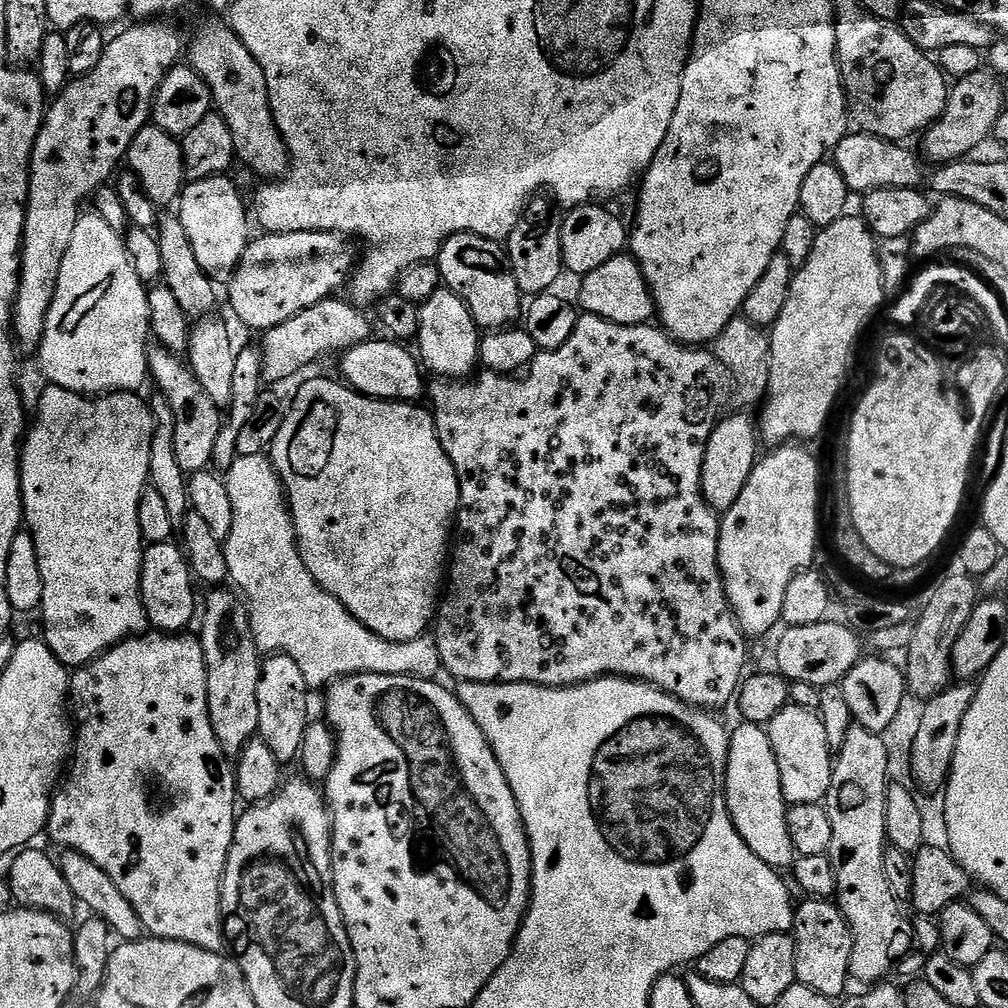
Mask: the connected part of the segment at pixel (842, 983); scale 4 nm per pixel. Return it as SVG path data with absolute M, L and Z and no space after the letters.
M808 898L805 904L795 909L790 933L794 946L794 966L796 967L796 983L810 986L810 990L818 990L818 994L826 994L826 998L839 1001L845 995L844 987L850 984L850 958L852 957L852 931L846 918L831 899Z

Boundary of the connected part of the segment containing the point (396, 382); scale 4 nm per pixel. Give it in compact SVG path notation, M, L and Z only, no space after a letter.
M373 338L343 353L344 361L340 364L341 370L344 371L343 383L361 392L363 396L369 396L375 400L419 401L421 399L419 396L423 392L425 395L426 392L425 373L422 371L421 361L413 353L412 357L404 349L407 347L403 343L392 338L385 339Z

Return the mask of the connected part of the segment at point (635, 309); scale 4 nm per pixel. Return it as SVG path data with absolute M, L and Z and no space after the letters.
M621 254L610 258L610 262L590 270L579 281L580 300L578 304L587 315L597 316L618 326L638 326L649 323L656 316L656 304L652 301L652 291L646 278L631 254Z

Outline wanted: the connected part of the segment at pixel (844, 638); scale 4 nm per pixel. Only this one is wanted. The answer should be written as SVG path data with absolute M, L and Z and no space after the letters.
M832 623L783 629L784 637L776 644L776 660L780 663L779 671L789 681L810 680L824 684L839 684L846 673L862 659L861 637L853 632L847 623Z

